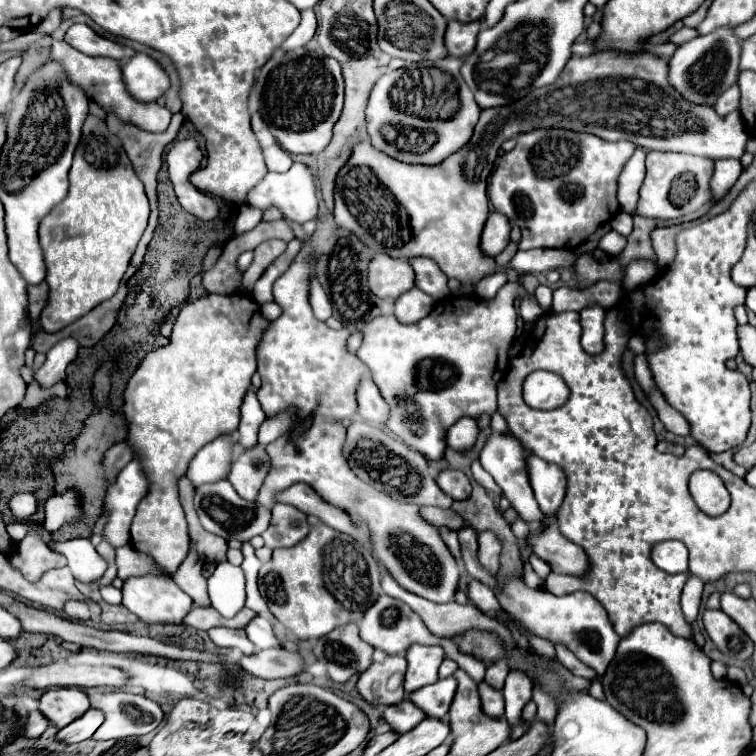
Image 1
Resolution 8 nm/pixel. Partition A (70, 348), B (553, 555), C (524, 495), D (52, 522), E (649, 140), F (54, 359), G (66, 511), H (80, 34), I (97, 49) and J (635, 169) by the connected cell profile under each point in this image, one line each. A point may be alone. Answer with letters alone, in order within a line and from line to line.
A F
B
C
D G
E
H I
J

